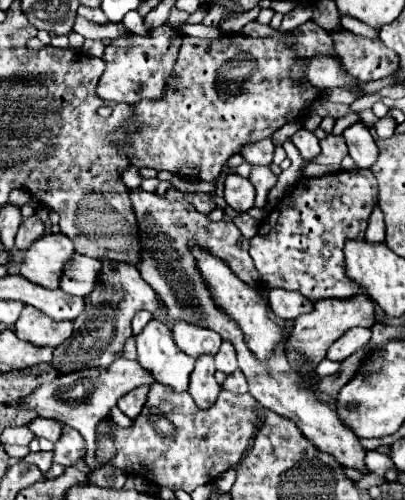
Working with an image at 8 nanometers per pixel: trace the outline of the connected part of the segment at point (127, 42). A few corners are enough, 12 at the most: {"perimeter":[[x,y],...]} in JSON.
{"perimeter":[[126,33],[106,51],[98,97],[158,101],[182,35]]}

